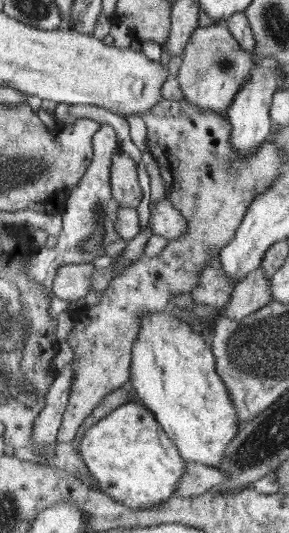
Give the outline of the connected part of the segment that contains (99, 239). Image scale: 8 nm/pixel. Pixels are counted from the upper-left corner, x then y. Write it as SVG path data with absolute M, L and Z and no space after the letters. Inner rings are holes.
M100 124L92 136L93 158L78 185L70 192L60 212L62 229L53 248L38 248L32 259L25 265L26 277L40 282L48 295L53 295L53 282L58 268L68 264L92 264L94 259L107 255L107 247L119 238L116 222L121 205L111 192L111 161L118 148L116 130L110 124Z

